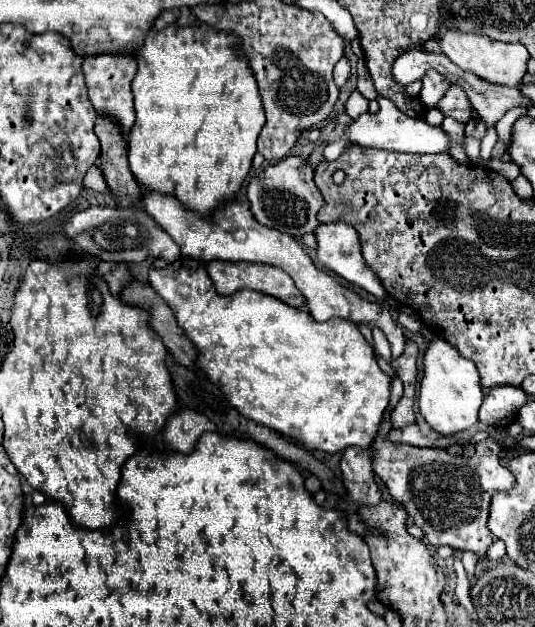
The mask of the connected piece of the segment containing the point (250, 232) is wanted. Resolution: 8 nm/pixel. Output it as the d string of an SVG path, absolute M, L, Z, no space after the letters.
M147 193L143 199L143 205L145 205L145 211L173 237L173 241L179 245L183 257L199 259L205 263L209 263L209 261L253 261L253 263L267 263L267 265L279 267L295 281L297 289L301 293L305 293L307 307L315 321L329 321L333 317L341 317L355 325L367 325L371 329L377 327L385 333L385 337L391 345L391 351L393 351L393 359L397 359L405 351L403 329L393 321L387 307L359 297L351 289L343 287L337 279L327 275L325 271L319 271L313 265L313 261L309 259L309 255L301 249L301 245L291 235L259 225L255 221L253 213L249 211L249 203L245 203L245 205L237 205L235 201L229 203L227 207L217 211L217 215L215 215L217 221L213 221L211 225L207 221L203 221L199 215L187 213L179 205L179 201L175 201L175 197L171 197L171 195Z

